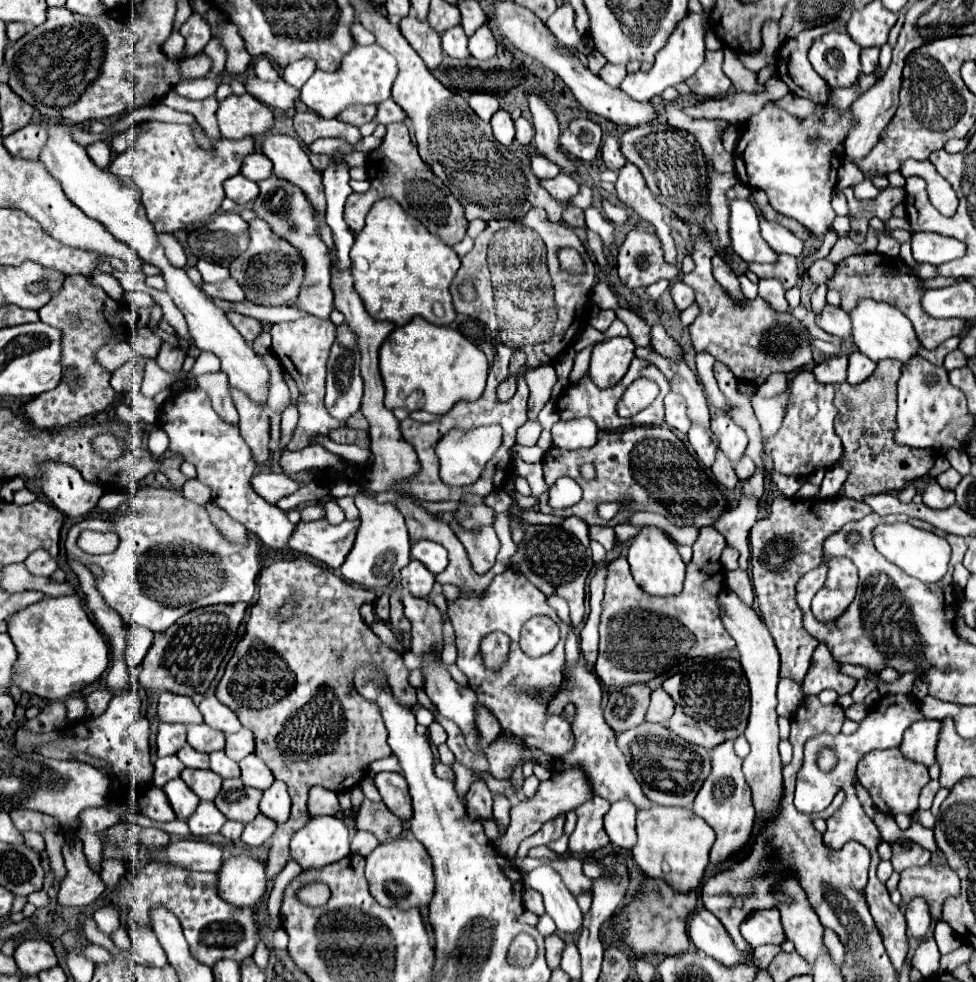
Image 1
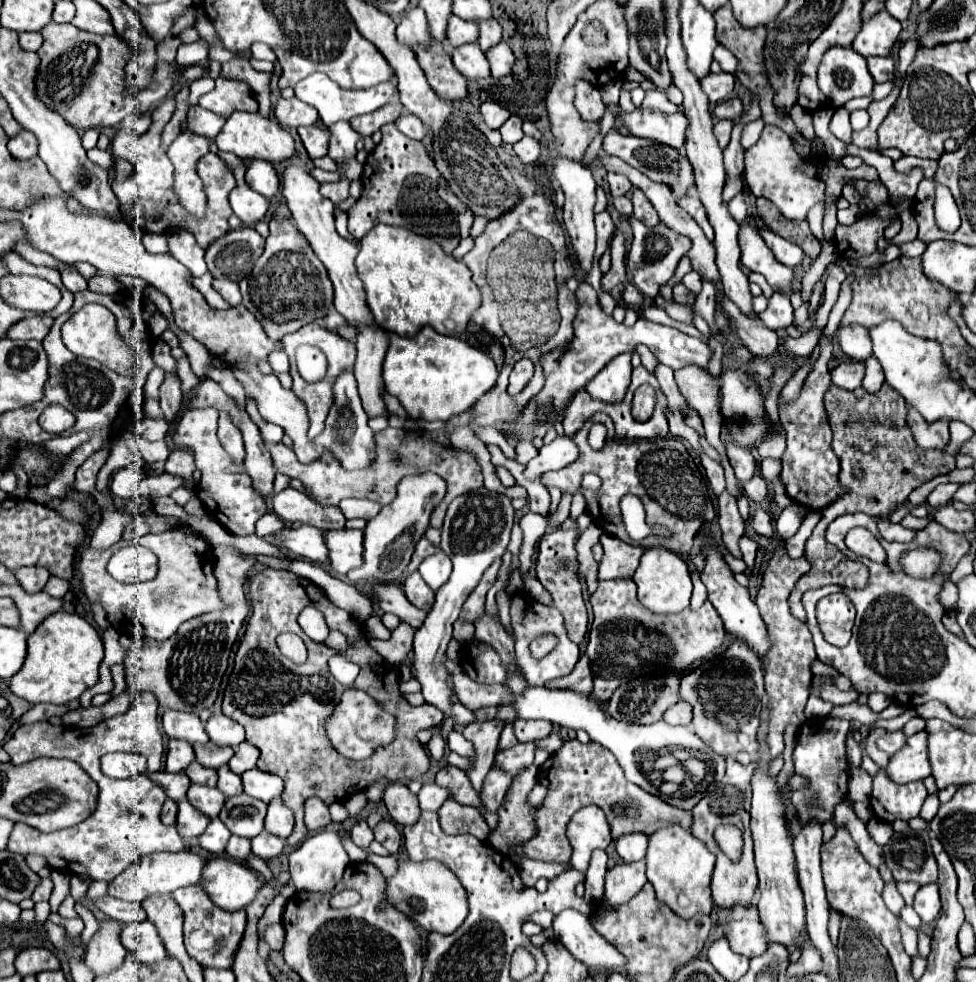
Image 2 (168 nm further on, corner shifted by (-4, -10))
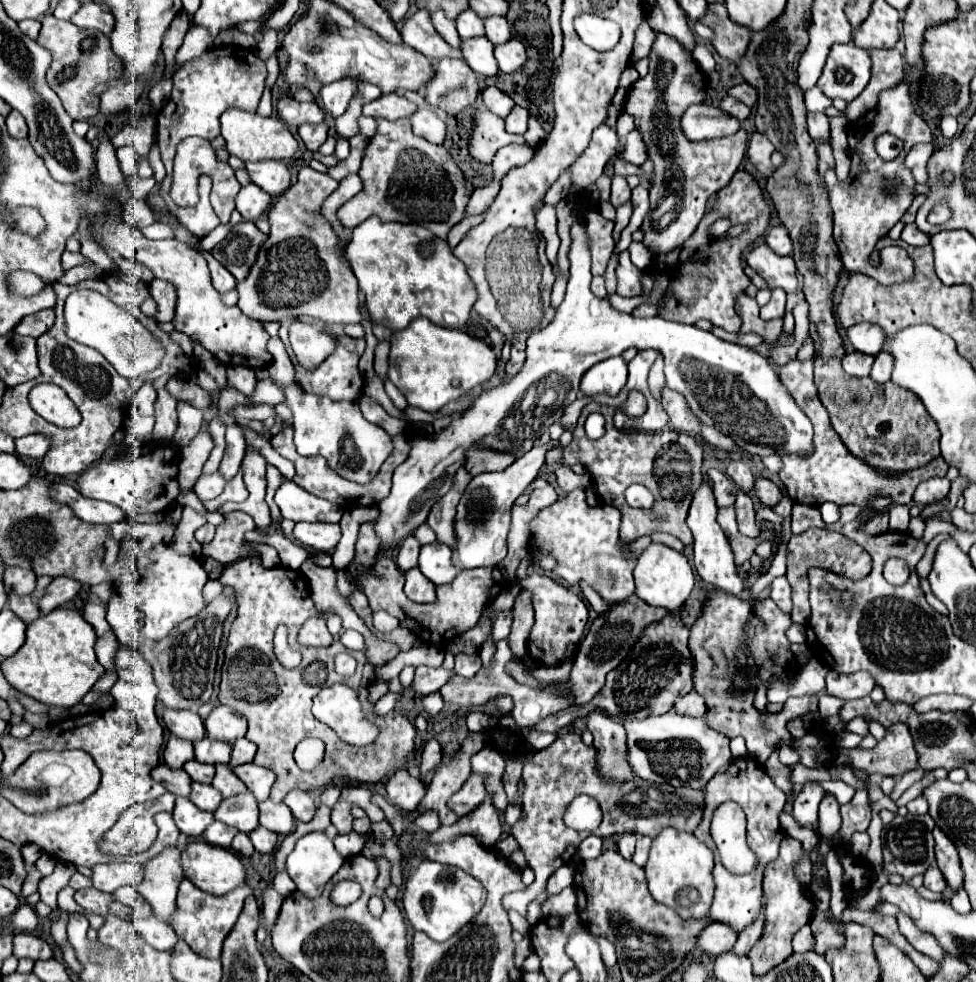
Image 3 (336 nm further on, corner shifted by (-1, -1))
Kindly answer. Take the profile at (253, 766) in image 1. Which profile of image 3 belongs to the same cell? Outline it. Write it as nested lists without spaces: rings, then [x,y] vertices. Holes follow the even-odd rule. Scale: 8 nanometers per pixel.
[[[245,763],[245,765],[239,765],[239,767],[233,767],[233,773],[237,773],[237,777],[257,797],[257,801],[265,801],[269,797],[271,785],[275,783],[273,771],[269,771],[265,767],[257,767],[255,763]]]

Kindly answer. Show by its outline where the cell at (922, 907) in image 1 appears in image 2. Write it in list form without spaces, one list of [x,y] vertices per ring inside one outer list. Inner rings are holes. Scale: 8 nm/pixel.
[[[928,884],[928,886],[922,886],[918,892],[916,892],[916,898],[914,898],[914,910],[916,914],[920,916],[922,924],[930,924],[936,920],[938,912],[940,912],[940,894],[938,894],[938,886],[936,884]]]

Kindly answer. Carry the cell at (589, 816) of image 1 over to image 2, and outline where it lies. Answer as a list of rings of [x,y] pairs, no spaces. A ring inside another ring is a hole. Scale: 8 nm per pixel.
[[[588,806],[588,808],[578,810],[572,816],[566,834],[574,848],[570,864],[580,872],[586,872],[594,850],[598,848],[606,850],[608,844],[612,842],[608,820],[598,806]]]

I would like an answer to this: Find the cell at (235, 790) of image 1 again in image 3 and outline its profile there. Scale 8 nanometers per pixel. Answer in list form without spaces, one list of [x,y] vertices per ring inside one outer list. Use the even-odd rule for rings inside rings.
[[[249,791],[223,799],[219,809],[215,811],[215,819],[223,821],[225,825],[237,827],[243,833],[251,833],[259,825],[257,801]]]

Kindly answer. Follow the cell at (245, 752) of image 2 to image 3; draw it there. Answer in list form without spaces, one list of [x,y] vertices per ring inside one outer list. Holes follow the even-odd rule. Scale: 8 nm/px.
[[[245,737],[237,739],[233,743],[229,765],[237,767],[237,765],[243,765],[243,763],[251,763],[253,757],[255,757],[255,751],[257,751],[257,745],[253,745],[249,739],[245,739]]]

